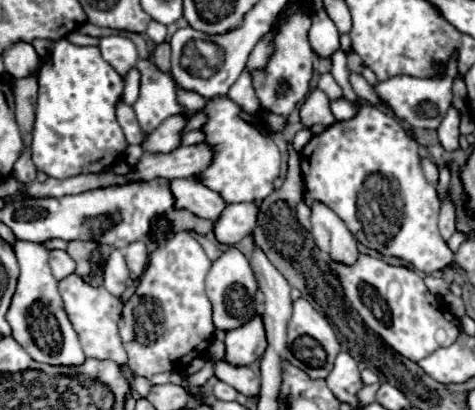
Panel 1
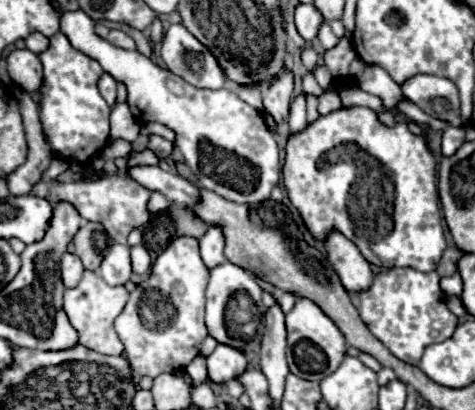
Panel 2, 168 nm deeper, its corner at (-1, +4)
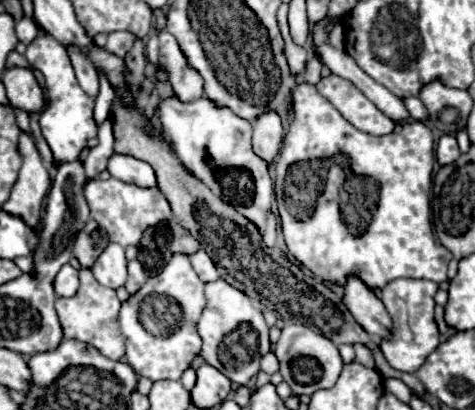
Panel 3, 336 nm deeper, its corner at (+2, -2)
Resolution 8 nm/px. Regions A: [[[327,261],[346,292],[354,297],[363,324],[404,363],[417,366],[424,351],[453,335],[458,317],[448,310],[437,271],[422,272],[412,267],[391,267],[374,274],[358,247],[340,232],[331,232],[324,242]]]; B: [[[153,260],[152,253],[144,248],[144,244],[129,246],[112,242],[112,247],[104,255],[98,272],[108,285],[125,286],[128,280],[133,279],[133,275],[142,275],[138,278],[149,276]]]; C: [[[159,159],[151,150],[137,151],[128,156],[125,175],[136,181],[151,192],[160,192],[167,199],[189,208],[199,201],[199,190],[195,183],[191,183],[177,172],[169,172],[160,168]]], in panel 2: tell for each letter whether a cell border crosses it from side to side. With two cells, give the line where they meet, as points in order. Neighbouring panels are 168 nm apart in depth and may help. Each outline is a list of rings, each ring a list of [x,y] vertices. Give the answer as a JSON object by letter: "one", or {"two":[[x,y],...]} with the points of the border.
{"A":{"two":[[375,275],[370,287],[354,297]]},"B":{"two":[[131,246],[130,267],[133,274]]},"C":{"two":[[157,165],[134,164],[126,168]]}}

